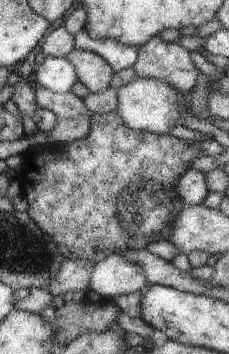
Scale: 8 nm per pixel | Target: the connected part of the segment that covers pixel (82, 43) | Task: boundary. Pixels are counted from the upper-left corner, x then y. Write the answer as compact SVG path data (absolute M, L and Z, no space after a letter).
M82 29L74 35L74 48L91 51L104 58L114 71L132 67L138 57L138 47L125 45L115 39L115 36L103 36L101 39L92 39L89 33Z

